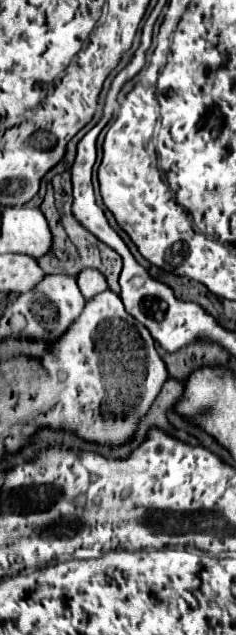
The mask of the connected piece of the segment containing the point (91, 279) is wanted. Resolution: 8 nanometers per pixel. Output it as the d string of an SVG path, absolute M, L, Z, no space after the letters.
M87 267L83 269L79 275L77 275L77 283L79 283L79 289L83 293L85 299L101 293L107 289L107 281L103 277L103 273L99 269L93 269L93 267Z

